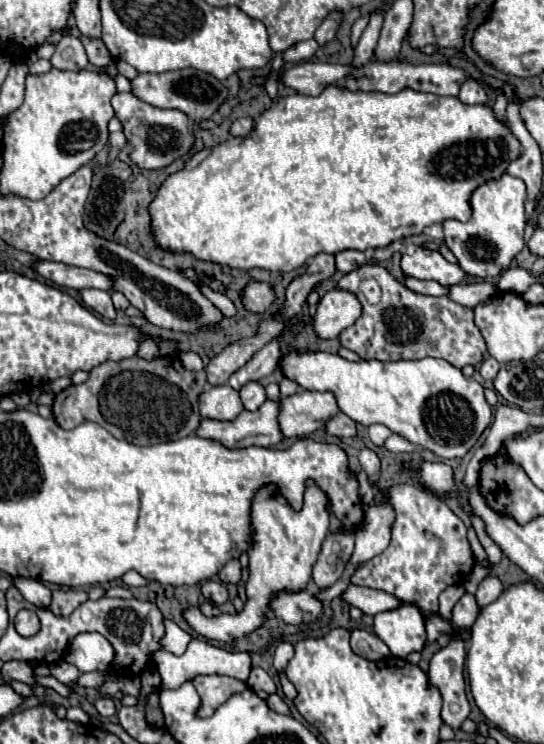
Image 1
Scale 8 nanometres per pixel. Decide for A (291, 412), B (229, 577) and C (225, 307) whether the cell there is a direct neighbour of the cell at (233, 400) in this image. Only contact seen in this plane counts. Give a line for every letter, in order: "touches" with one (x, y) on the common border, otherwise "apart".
A: apart
B: apart
C: apart

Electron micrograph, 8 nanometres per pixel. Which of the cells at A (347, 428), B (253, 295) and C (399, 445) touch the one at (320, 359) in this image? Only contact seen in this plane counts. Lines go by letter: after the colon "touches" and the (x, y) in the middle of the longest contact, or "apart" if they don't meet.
A: touches (349, 417)
B: apart
C: touches (404, 437)

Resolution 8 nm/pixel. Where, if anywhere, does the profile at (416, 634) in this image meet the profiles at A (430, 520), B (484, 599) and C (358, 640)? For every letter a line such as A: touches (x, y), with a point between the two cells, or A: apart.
A: touches (418, 608)
B: apart
C: touches (383, 642)

